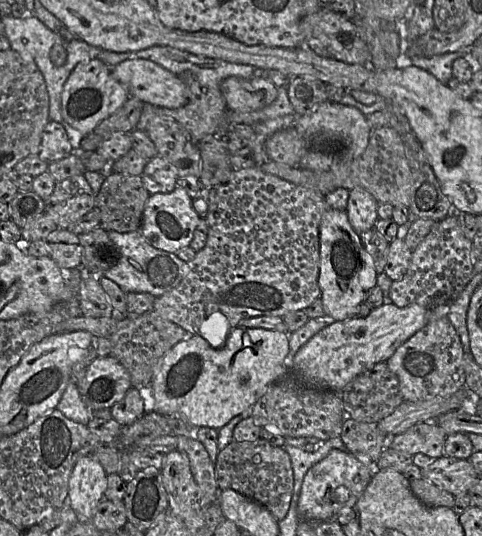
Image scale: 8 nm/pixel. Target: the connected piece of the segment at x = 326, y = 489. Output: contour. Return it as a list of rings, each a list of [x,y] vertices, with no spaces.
[[[332,449],[305,474],[298,500],[298,513],[306,520],[332,520],[345,508],[354,508],[375,474],[373,466],[361,462],[355,455]]]

